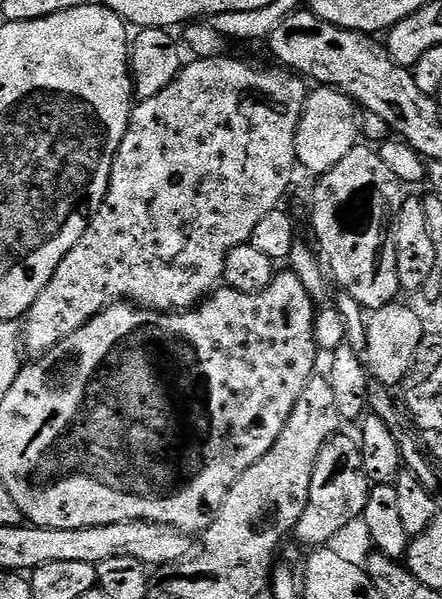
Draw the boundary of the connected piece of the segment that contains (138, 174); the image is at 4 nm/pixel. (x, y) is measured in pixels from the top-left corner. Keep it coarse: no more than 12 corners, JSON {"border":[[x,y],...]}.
{"border":[[197,58],[134,105],[24,319],[192,310],[299,166],[306,79]]}

